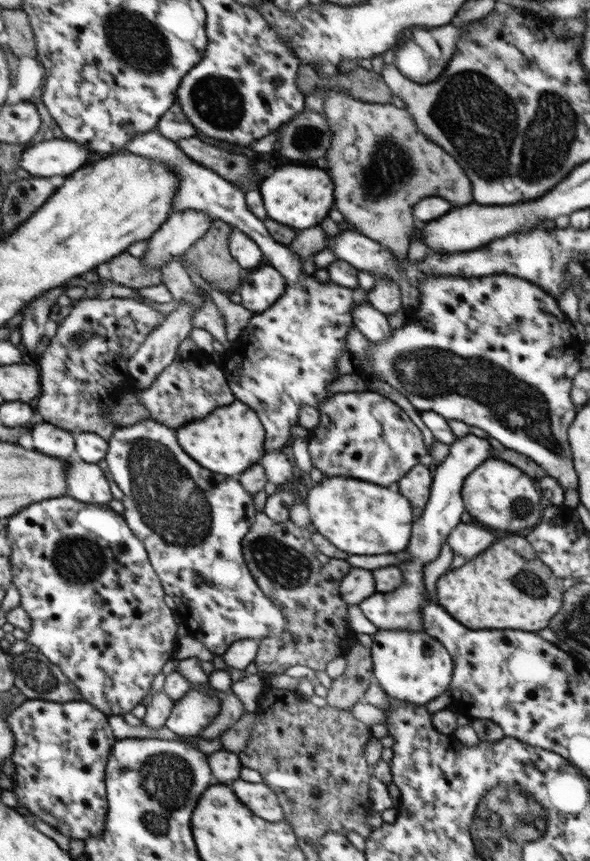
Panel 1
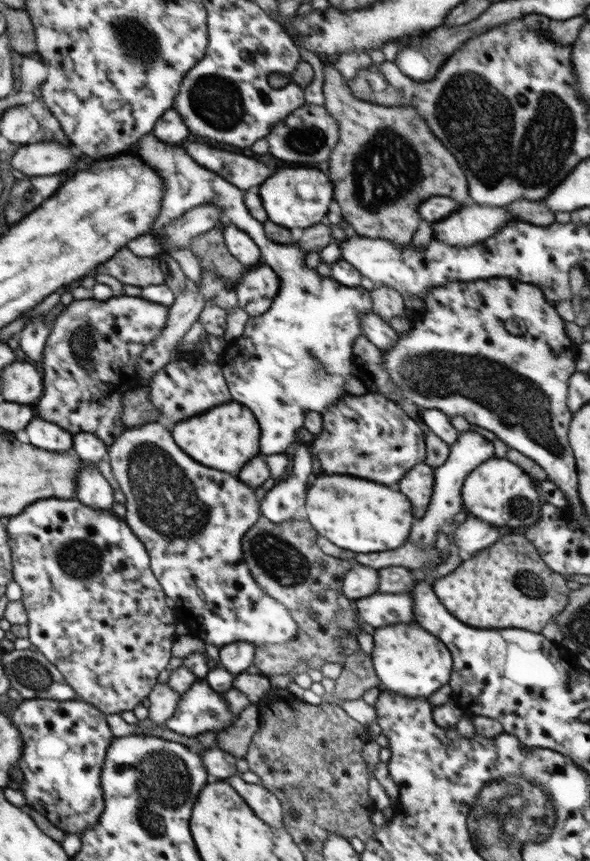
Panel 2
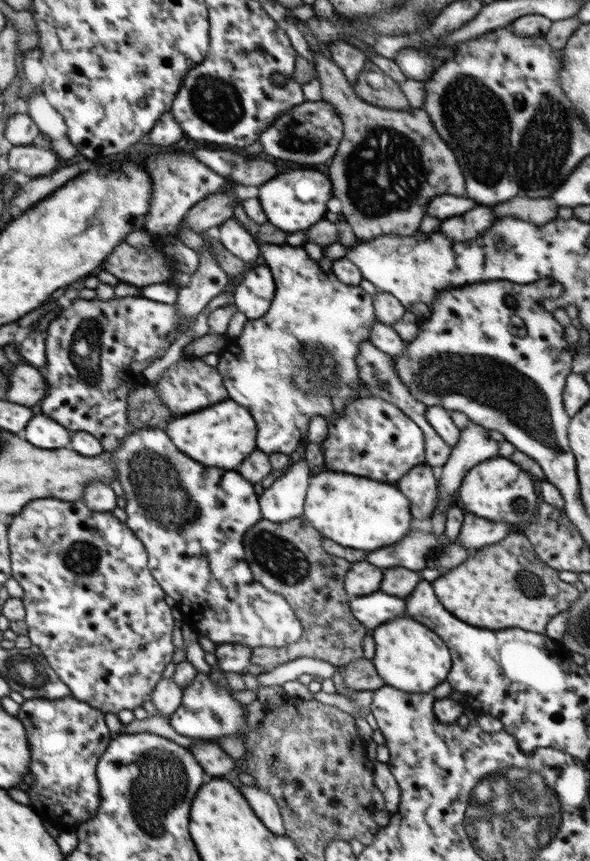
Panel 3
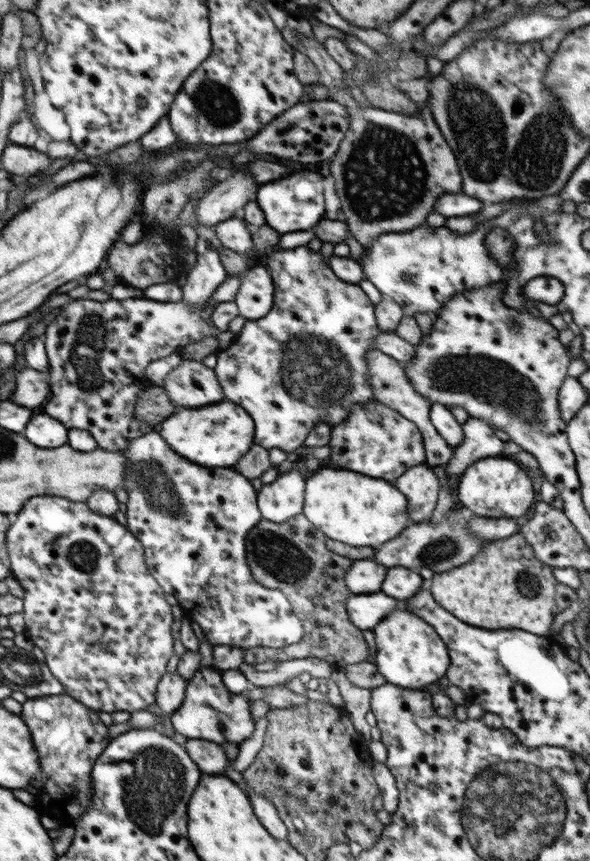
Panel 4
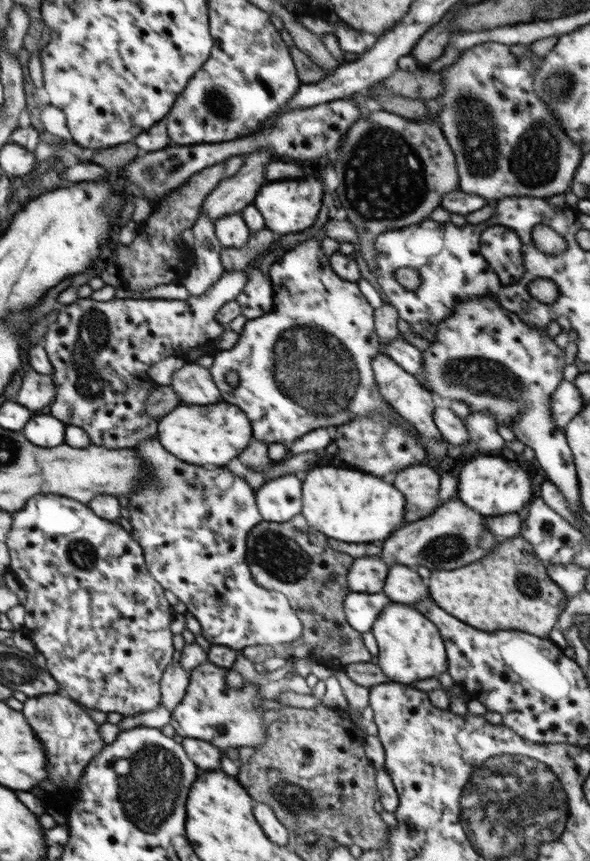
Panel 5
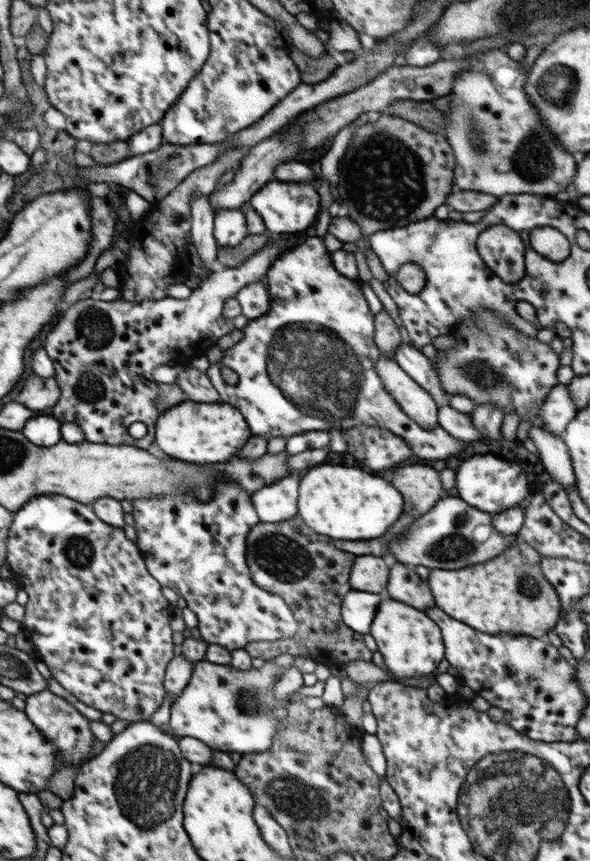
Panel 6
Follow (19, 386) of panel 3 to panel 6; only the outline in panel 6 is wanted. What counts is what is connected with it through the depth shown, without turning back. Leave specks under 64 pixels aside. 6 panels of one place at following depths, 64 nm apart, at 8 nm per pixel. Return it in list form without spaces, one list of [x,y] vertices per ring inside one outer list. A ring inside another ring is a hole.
[[[34,373],[25,381],[18,394],[18,402],[37,413],[49,413],[59,402],[61,388],[53,378],[42,378]]]

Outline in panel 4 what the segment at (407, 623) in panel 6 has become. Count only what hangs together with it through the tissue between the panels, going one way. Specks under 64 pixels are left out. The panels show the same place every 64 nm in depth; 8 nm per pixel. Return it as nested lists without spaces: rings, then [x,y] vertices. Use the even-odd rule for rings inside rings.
[[[395,608],[374,628],[376,642],[375,665],[389,684],[412,690],[439,681],[447,673],[451,660],[445,642],[438,636],[431,624],[424,622],[414,612]]]

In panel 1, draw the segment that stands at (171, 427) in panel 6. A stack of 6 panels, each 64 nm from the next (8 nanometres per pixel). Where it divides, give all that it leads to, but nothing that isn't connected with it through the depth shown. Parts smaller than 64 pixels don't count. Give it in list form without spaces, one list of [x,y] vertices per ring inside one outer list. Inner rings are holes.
[[[235,398],[228,406],[214,410],[212,416],[180,428],[180,444],[184,444],[184,448],[188,448],[204,468],[212,468],[212,472],[220,472],[224,476],[238,476],[250,466],[255,466],[265,455],[264,434],[267,431],[258,418],[255,409]]]

